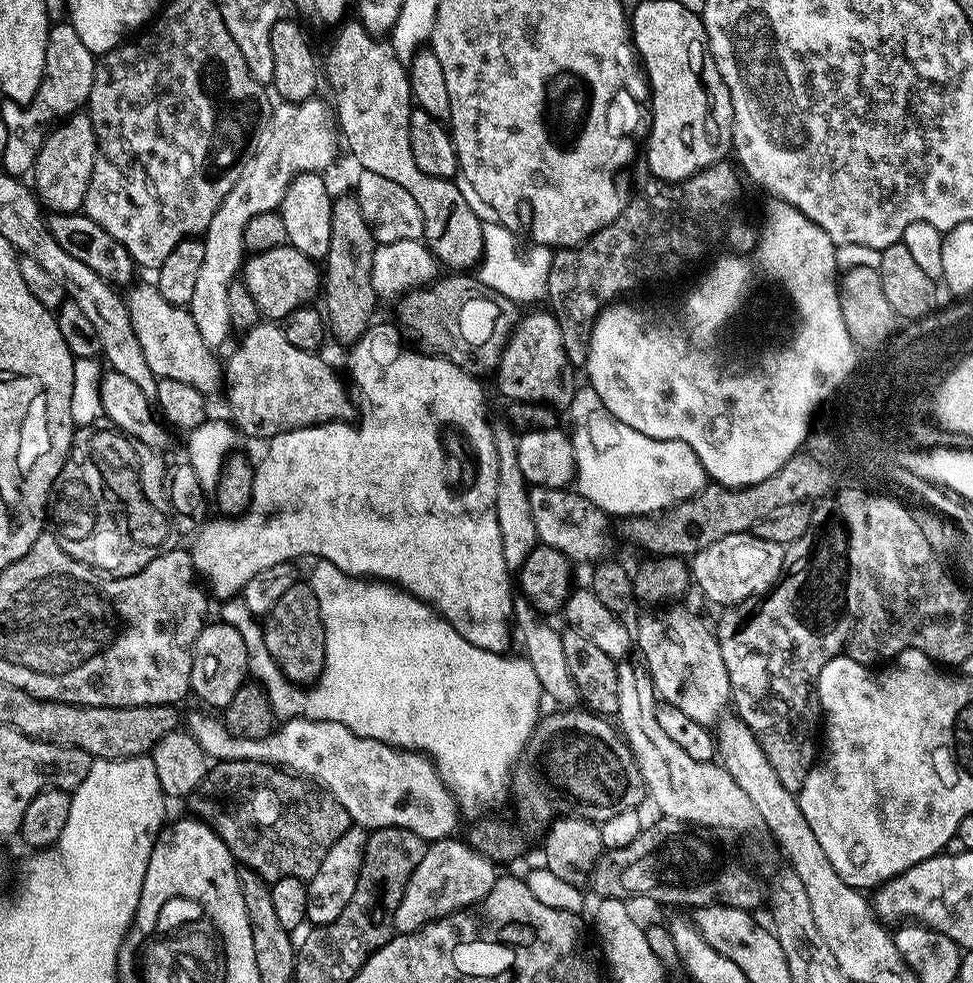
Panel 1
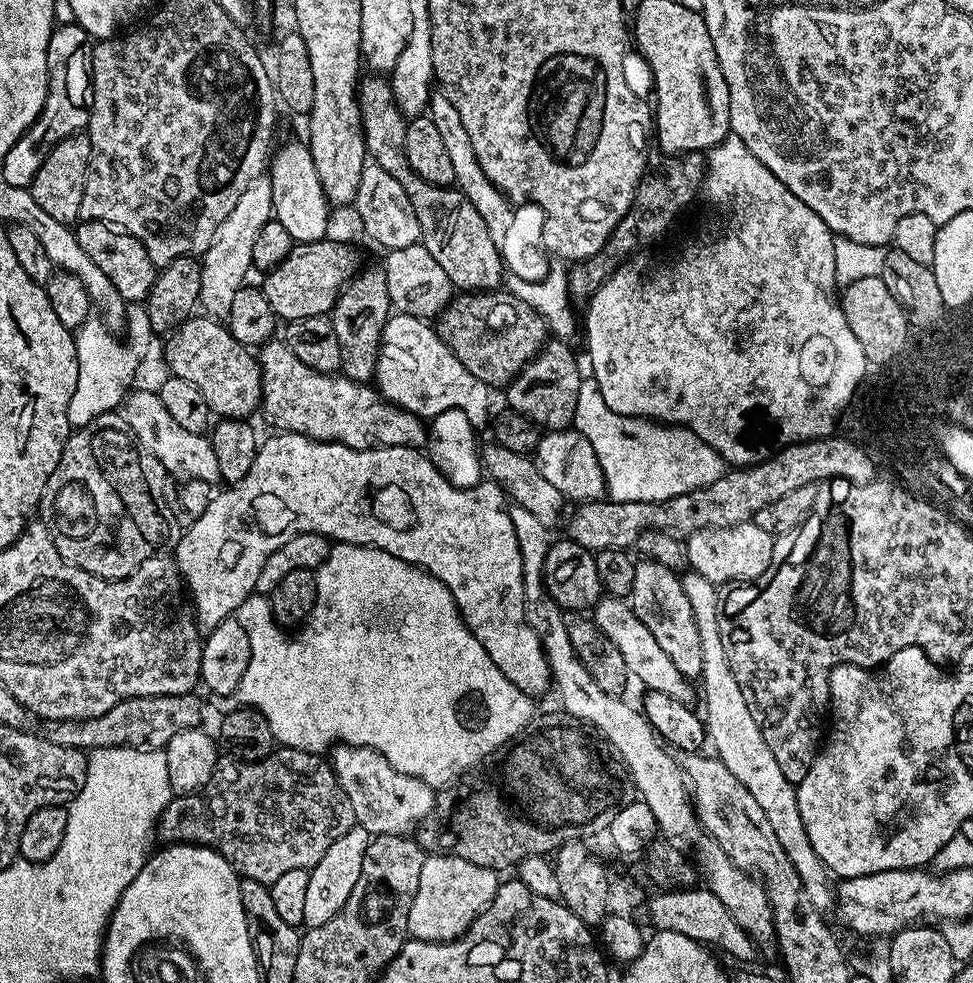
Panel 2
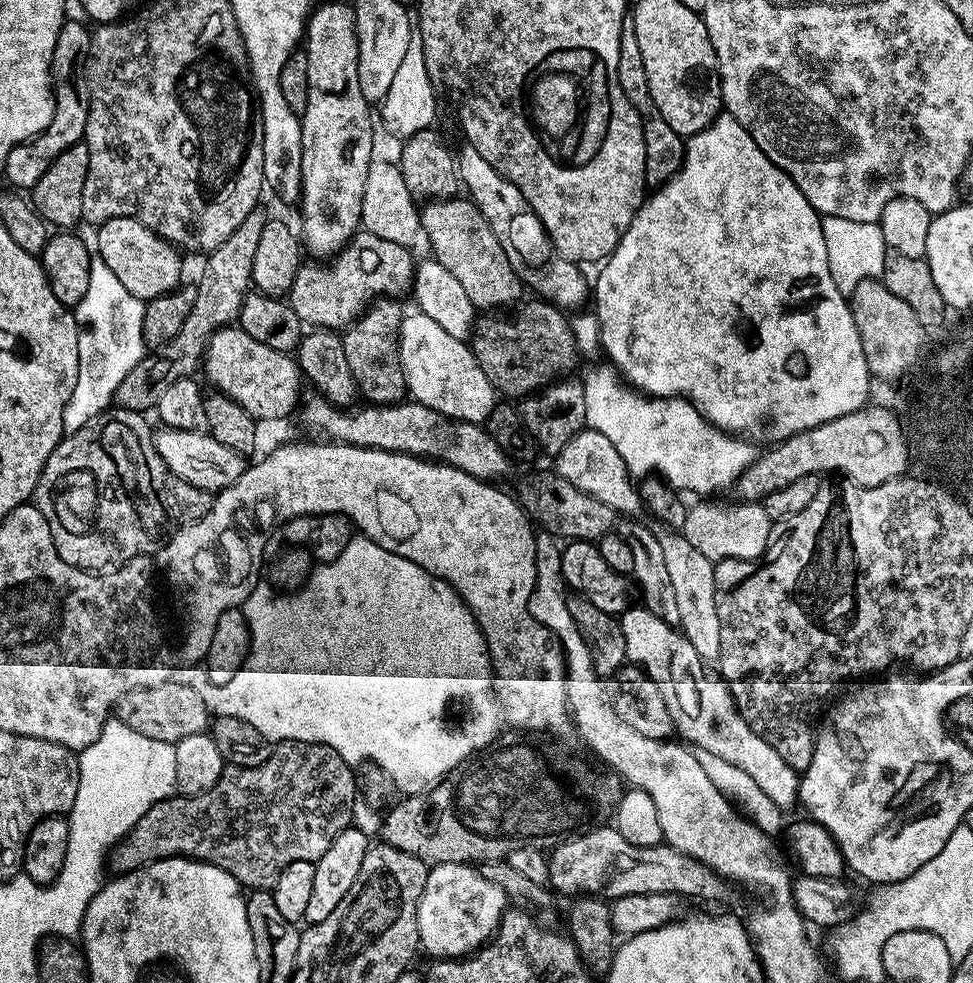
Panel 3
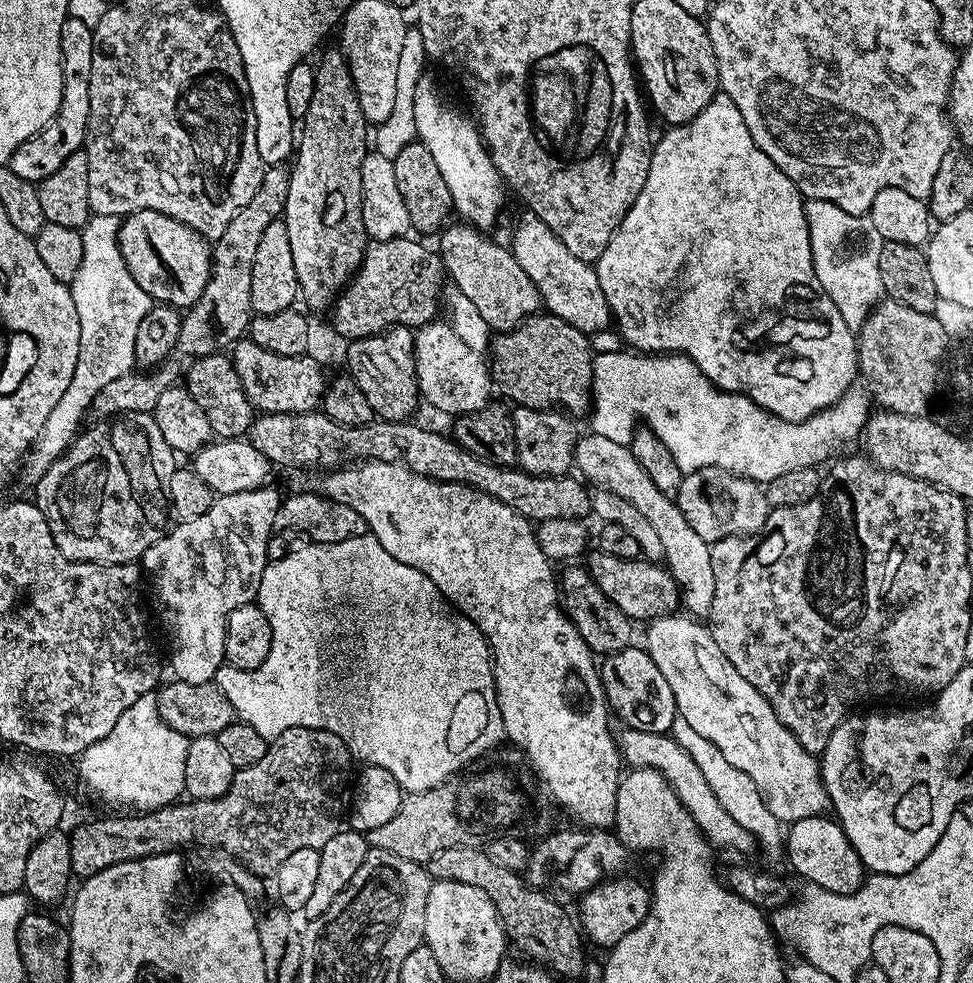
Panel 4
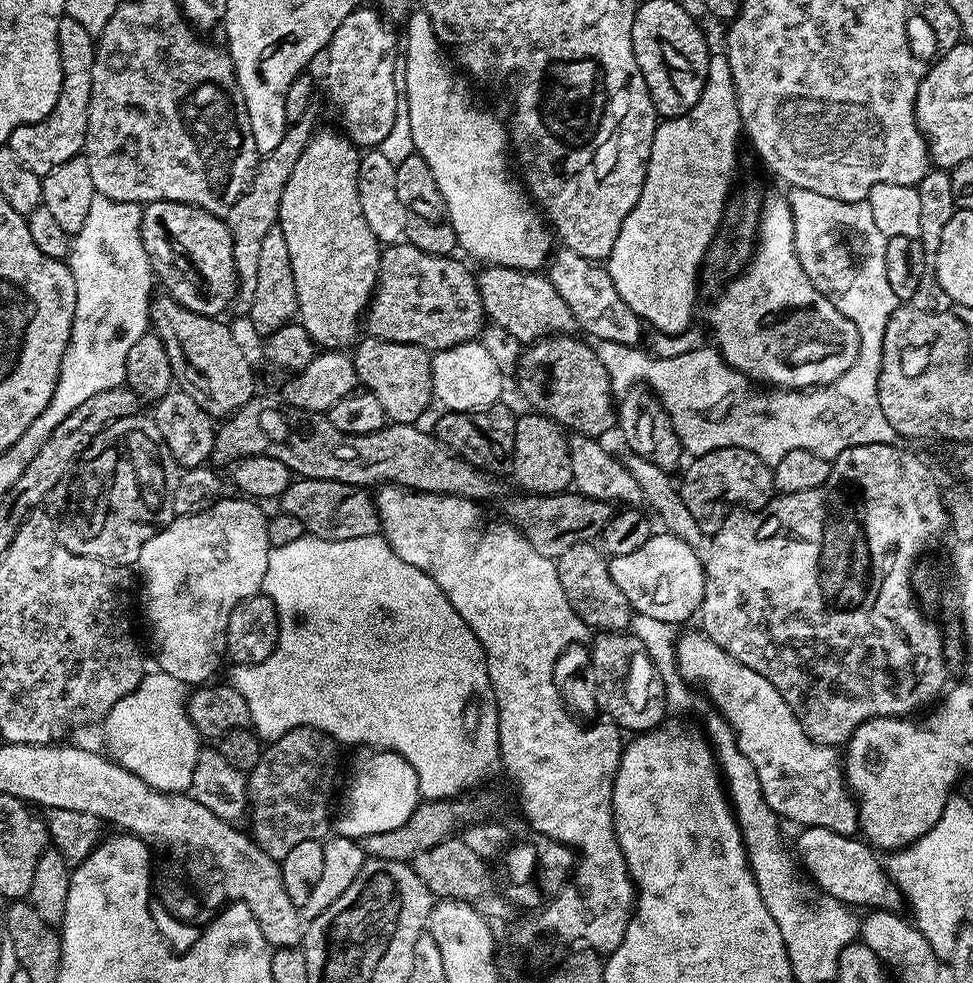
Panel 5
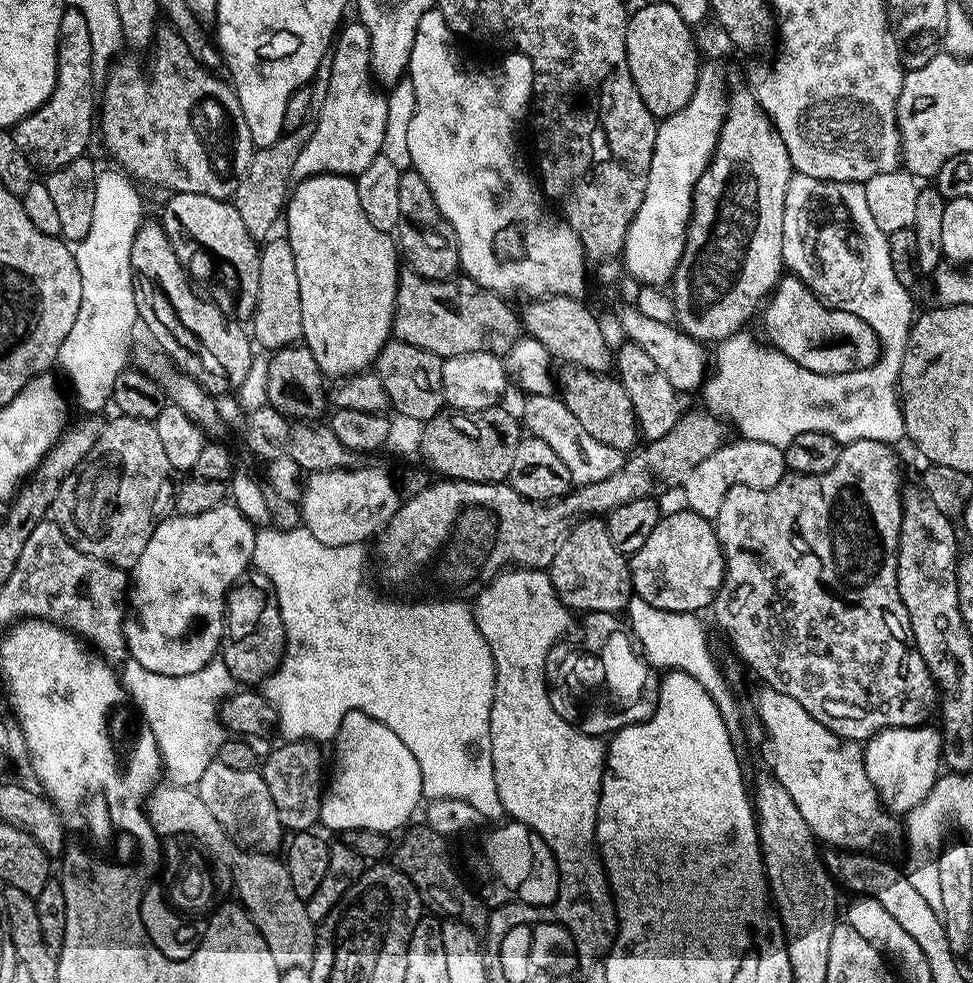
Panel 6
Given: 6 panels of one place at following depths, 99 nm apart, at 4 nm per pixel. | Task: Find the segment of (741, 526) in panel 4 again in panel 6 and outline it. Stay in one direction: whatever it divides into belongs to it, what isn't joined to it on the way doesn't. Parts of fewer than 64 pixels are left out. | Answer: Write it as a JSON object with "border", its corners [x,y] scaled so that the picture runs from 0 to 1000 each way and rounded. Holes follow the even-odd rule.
{"border":[[[756,446],[753,452],[741,452],[738,458],[734,458],[734,462],[730,462],[730,466],[726,466],[726,470],[717,470],[717,474],[709,478],[705,490],[701,493],[701,502],[703,501],[703,509],[707,512],[704,514],[710,520],[718,525],[734,527],[738,523],[742,507],[754,494],[762,492],[776,496],[794,496],[806,483],[806,457],[791,450]]]}

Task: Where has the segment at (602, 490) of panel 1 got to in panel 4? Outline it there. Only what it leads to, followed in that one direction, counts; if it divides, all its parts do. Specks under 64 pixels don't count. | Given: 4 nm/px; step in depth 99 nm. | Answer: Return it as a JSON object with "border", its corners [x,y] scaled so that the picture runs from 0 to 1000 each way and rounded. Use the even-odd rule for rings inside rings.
{"border":[[[657,356],[612,359],[608,364],[610,406],[606,412],[607,438],[619,446],[627,446],[627,450],[649,453],[651,442],[661,429],[689,458],[689,462],[693,462],[693,470],[697,470],[700,480],[706,482],[723,476],[741,476],[784,494],[800,486],[800,482],[808,482],[808,478],[846,473],[846,468],[855,459],[876,452],[872,444],[876,444],[879,449],[885,447],[888,437],[884,431],[892,434],[894,407],[887,398],[884,400],[882,395],[873,395],[844,417],[847,423],[855,423],[855,435],[851,435],[851,439],[859,439],[859,444],[855,444],[855,448],[843,448],[843,427],[847,427],[847,423],[842,419],[821,429],[793,423],[786,415],[777,412],[771,404],[737,395],[707,362],[663,360]]]}

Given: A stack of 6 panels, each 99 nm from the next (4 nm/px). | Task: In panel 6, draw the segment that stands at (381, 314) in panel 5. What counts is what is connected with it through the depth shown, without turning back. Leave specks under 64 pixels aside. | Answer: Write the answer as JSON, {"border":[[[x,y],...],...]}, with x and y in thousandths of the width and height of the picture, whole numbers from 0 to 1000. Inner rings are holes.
{"border":[[[415,275],[407,296],[403,342],[453,364],[488,358],[506,358],[517,363],[536,341],[531,314],[518,305],[521,304],[515,298],[505,297],[476,279],[464,285],[439,285],[429,277]]]}

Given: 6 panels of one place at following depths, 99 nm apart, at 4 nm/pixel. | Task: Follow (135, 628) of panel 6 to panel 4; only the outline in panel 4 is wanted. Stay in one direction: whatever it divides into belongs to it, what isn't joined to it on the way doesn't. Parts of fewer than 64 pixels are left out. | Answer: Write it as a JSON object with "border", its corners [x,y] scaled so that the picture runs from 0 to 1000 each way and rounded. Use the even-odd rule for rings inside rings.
{"border":[[[280,494],[253,498],[249,503],[236,503],[235,505],[222,505],[218,510],[216,519],[198,529],[190,529],[182,532],[182,537],[178,536],[176,540],[166,546],[166,548],[155,553],[146,567],[146,578],[149,583],[156,585],[156,594],[160,597],[160,606],[169,613],[169,635],[173,638],[173,651],[177,654],[177,688],[187,694],[196,696],[216,696],[223,691],[224,685],[231,679],[230,662],[232,661],[232,631],[238,624],[238,620],[244,619],[246,614],[257,614],[263,609],[263,601],[269,592],[269,581],[263,578],[263,561],[274,558],[275,547],[280,544],[282,538],[280,532],[284,526],[284,520],[288,518],[289,502],[284,502]]]}

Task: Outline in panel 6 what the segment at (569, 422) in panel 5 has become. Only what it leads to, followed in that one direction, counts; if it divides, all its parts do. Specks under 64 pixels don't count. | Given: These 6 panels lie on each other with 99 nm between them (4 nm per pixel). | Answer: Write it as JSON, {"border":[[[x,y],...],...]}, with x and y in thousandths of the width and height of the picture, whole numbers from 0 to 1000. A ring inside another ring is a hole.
{"border":[[[580,372],[577,375],[576,383],[573,378],[573,402],[586,417],[586,421],[590,421],[590,425],[594,425],[598,437],[602,437],[602,442],[606,442],[606,446],[615,446],[615,450],[619,450],[631,458],[642,462],[649,461],[655,455],[654,448],[656,449],[654,422],[652,421],[652,413],[647,413],[647,405],[637,386],[629,380],[607,378],[601,374]]]}

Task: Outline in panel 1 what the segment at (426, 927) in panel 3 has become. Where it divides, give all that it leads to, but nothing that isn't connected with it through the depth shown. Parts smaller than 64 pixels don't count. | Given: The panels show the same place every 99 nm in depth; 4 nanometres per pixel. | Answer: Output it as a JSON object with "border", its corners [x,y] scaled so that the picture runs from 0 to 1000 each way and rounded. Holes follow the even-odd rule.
{"border":[[[470,852],[445,855],[437,862],[434,877],[421,889],[421,897],[417,897],[417,909],[413,909],[413,918],[409,918],[409,926],[405,930],[405,944],[408,949],[428,948],[443,936],[453,936],[472,924],[481,924],[491,919],[508,901],[512,890],[511,880],[485,862]]]}

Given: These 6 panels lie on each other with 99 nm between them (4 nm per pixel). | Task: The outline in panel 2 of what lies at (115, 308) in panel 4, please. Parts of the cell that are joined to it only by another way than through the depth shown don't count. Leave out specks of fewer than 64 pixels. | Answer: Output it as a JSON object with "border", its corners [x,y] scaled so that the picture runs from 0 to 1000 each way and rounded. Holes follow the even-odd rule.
{"border":[[[136,311],[131,314],[131,338],[132,354],[115,343],[118,341],[103,323],[91,323],[77,339],[80,393],[76,393],[70,414],[70,430],[75,436],[86,435],[105,420],[122,416],[126,412],[133,398],[132,390],[139,385],[140,373],[144,370],[144,362],[140,358],[146,357],[151,352],[152,345],[157,345],[158,342],[151,312]]]}

